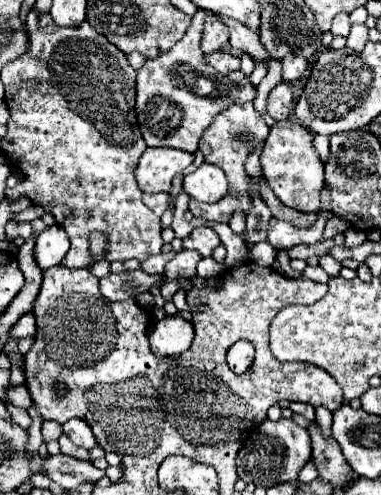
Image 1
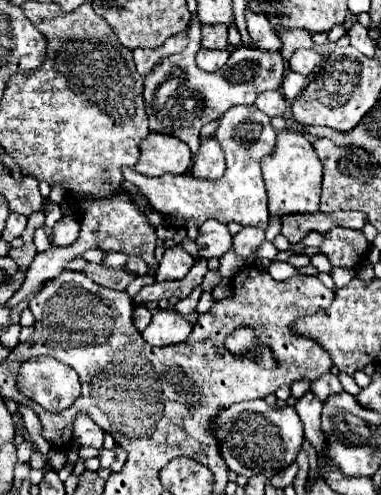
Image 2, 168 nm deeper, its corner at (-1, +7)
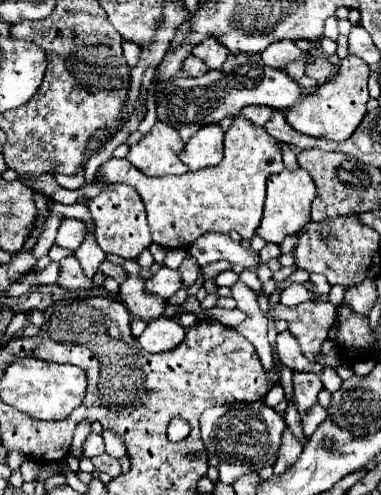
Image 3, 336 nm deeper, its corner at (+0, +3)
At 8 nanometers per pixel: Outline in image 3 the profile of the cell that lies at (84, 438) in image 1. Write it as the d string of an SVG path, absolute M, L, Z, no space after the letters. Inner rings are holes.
M90 434L84 442L84 456L86 458L94 458L98 454L104 452L104 440L102 436L96 436L96 434Z

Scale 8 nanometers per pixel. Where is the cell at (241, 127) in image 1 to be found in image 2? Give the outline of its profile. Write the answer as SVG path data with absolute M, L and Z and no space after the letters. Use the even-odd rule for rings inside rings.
M233 106L223 114L215 134L227 158L227 170L221 180L200 179L187 173L167 173L157 178L147 178L133 168L125 168L123 178L133 182L149 200L149 204L165 216L167 226L173 226L173 222L177 228L187 228L187 222L201 226L205 220L215 218L223 224L237 222L241 226L265 230L269 224L269 212L259 162L263 156L273 154L275 148L275 130L269 122L269 116L265 116L253 106Z

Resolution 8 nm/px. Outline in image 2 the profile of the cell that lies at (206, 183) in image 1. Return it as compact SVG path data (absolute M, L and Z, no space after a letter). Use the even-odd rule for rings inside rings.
M215 134L201 140L197 156L193 156L191 164L191 174L197 178L207 178L207 180L217 180L225 172L225 156L221 152L221 146L217 144Z

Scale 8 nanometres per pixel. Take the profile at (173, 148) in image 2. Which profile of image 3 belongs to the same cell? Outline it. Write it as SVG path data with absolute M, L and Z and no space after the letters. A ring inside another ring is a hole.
M156 122L144 138L130 146L128 160L146 176L166 176L166 174L184 174L188 168L178 158L184 150L174 128L168 128L164 122Z

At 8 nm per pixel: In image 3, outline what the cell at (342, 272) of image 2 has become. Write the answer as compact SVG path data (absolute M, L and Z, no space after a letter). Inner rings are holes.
M312 274L312 276L310 276L310 280L314 282L312 292L318 292L318 294L328 294L328 292L330 292L330 288L332 288L332 284L326 280L326 276L324 276L324 274Z

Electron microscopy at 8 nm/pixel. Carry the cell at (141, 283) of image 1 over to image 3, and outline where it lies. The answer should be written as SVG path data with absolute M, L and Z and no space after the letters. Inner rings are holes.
M74 256L62 259L60 266L62 266L62 268L60 268L60 278L56 280L58 286L62 286L62 288L72 288L72 290L74 290L74 288L92 290L92 288L96 286L94 280L84 274L80 262L78 262Z

